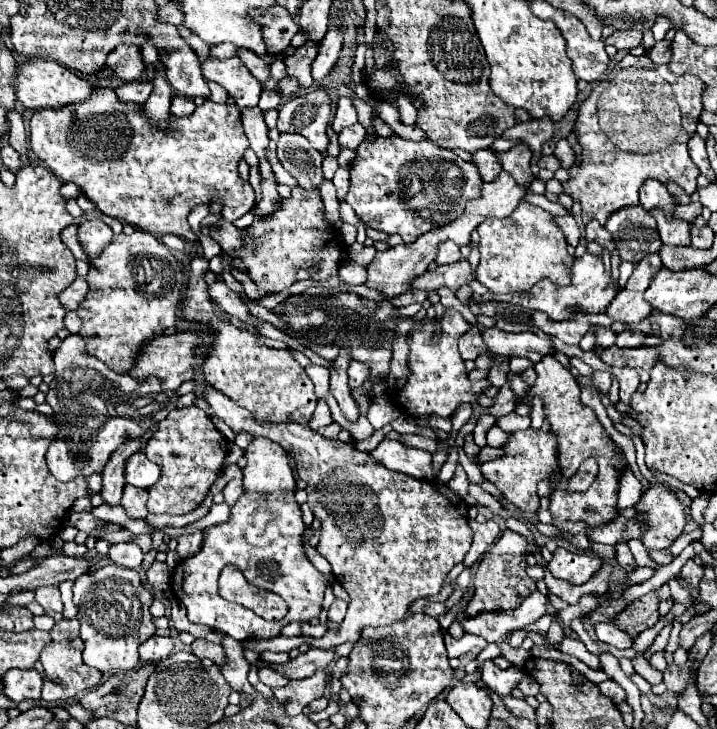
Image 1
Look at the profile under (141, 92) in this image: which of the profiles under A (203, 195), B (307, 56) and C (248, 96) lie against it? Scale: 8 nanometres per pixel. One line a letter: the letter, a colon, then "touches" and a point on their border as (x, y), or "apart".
A: touches (124, 101)
B: apart
C: apart

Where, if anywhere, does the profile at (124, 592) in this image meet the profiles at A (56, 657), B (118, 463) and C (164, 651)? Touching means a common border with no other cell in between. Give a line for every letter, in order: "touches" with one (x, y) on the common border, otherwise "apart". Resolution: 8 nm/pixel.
A: touches (83, 648)
B: apart
C: touches (140, 645)

